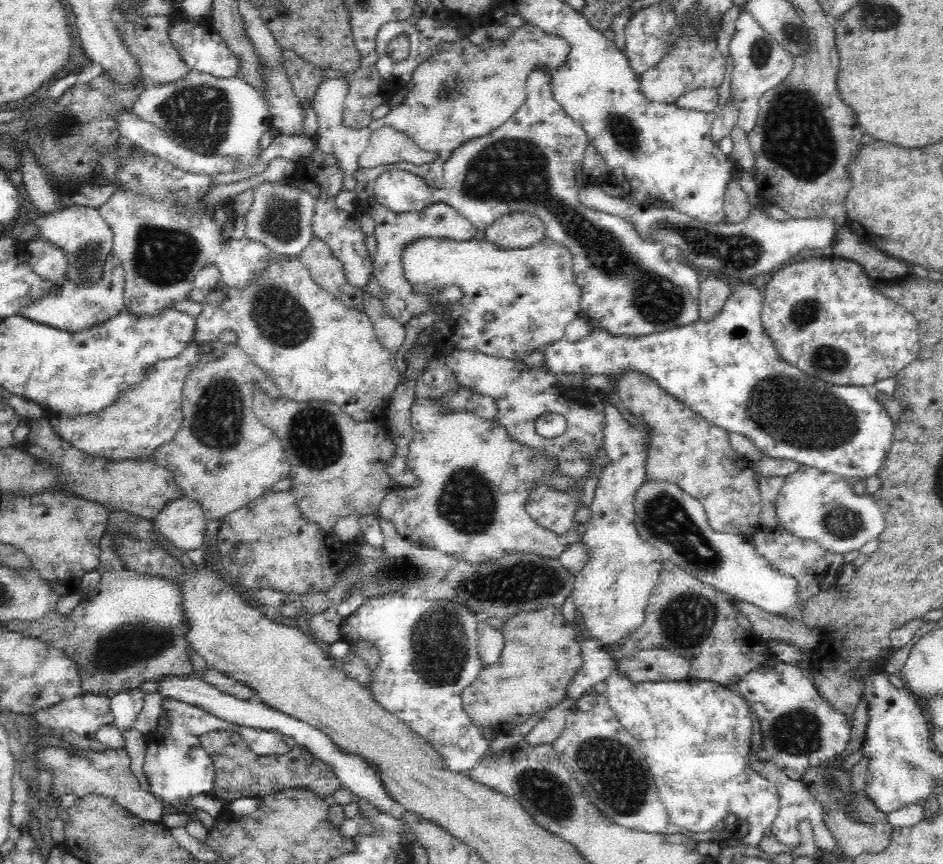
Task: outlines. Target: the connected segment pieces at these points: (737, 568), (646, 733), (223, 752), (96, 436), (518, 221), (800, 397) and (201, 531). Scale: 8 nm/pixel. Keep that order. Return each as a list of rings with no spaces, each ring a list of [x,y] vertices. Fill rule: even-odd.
[[[664,479],[645,480],[642,486],[636,489],[632,499],[633,525],[640,538],[651,544],[661,554],[662,560],[673,562],[690,572],[700,582],[712,586],[728,596],[733,602],[745,602],[759,607],[760,610],[782,617],[800,620],[801,606],[804,600],[797,600],[795,580],[774,570],[749,543],[748,537],[738,534],[721,533],[715,531],[708,521],[708,513],[702,502],[689,495],[680,486],[664,481]]]
[[[618,662],[611,668],[606,682],[605,696],[619,723],[631,734],[642,748],[656,782],[659,797],[669,814],[669,822],[686,834],[700,833],[724,821],[727,817],[746,820],[750,825],[748,834],[742,838],[746,848],[758,848],[779,811],[779,794],[774,783],[768,782],[747,763],[750,746],[749,732],[752,718],[746,703],[716,682],[694,678],[676,679],[672,682],[632,682],[620,671]]]
[[[228,729],[203,734],[200,744],[214,764],[212,795],[225,803],[240,798],[259,800],[290,788],[303,788],[314,798],[331,799],[332,794],[342,788],[330,767],[298,746],[284,755],[260,756],[244,743],[240,734]]]
[[[192,341],[174,358],[152,363],[140,382],[120,391],[108,406],[91,413],[68,415],[58,411],[48,414],[49,425],[61,440],[87,455],[112,462],[134,460],[136,463],[150,463],[156,450],[171,442],[182,426],[184,379],[205,350],[206,347]]]
[[[522,213],[504,214],[484,231],[484,240],[504,250],[535,246],[546,234],[540,219]]]
[[[740,282],[732,288],[727,301],[712,318],[698,318],[670,330],[632,339],[612,337],[604,330],[593,328],[586,339],[576,344],[570,344],[564,338],[550,344],[544,350],[544,365],[555,375],[583,372],[612,378],[622,371],[638,369],[708,422],[725,431],[747,436],[768,458],[793,460],[846,479],[864,481],[874,476],[891,445],[894,422],[876,400],[872,389],[824,384],[785,364],[764,332],[762,303],[762,294],[752,282]]]
[[[172,500],[155,518],[154,526],[178,550],[198,550],[207,546],[206,518],[197,502]]]

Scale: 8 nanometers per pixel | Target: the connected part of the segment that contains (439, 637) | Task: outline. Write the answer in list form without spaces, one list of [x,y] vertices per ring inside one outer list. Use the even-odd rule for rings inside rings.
[[[386,596],[368,600],[354,610],[340,624],[340,634],[346,642],[364,639],[373,642],[380,654],[380,662],[370,671],[366,687],[372,699],[386,711],[396,716],[420,738],[423,738],[443,758],[443,765],[450,771],[466,773],[475,762],[491,750],[492,740],[482,735],[462,709],[460,694],[479,678],[484,668],[478,651],[478,620],[463,606],[445,600],[413,600],[403,596]]]

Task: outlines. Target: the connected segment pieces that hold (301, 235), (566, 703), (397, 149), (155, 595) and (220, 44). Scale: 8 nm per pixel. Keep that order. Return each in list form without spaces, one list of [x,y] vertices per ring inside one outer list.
[[[286,181],[260,182],[252,186],[252,204],[244,214],[244,237],[264,244],[274,255],[299,255],[315,235],[312,220],[316,201],[304,189],[286,187]]]
[[[568,699],[560,701],[560,704],[553,710],[547,712],[547,716],[532,727],[525,737],[527,742],[532,746],[540,744],[552,745],[556,738],[562,734],[566,726],[568,714],[574,710],[574,703]]]
[[[384,126],[369,136],[369,144],[360,154],[358,166],[362,169],[391,167],[395,162],[410,162],[414,166],[424,166],[436,159],[436,151],[422,151],[411,137],[390,126]]]
[[[111,511],[110,516],[108,517],[107,527],[105,528],[99,544],[99,565],[97,566],[96,570],[100,573],[100,582],[91,591],[86,591],[85,593],[80,592],[81,600],[78,606],[76,606],[74,610],[70,612],[70,614],[60,614],[60,612],[57,612],[56,610],[48,611],[39,619],[32,619],[31,621],[19,621],[18,619],[12,619],[11,621],[3,624],[1,627],[12,632],[23,631],[33,639],[38,639],[42,642],[52,645],[54,648],[64,651],[68,655],[68,658],[76,663],[78,677],[80,677],[80,681],[82,681],[82,695],[95,695],[110,698],[116,694],[121,694],[124,691],[135,689],[141,690],[142,686],[144,686],[144,682],[162,683],[170,676],[182,676],[190,678],[190,676],[194,675],[194,671],[192,670],[192,660],[190,660],[190,650],[192,650],[192,647],[190,648],[190,643],[187,639],[188,630],[190,630],[190,623],[188,623],[188,617],[186,617],[186,614],[184,614],[184,605],[182,605],[184,600],[182,588],[184,588],[184,585],[180,583],[180,579],[178,579],[178,577],[160,577],[160,575],[152,573],[138,573],[138,571],[128,569],[128,565],[126,565],[126,561],[122,559],[122,555],[118,553],[118,545],[116,545],[116,542],[118,542],[118,540],[122,540],[122,538],[129,538],[129,540],[135,540],[135,542],[149,542],[149,544],[155,544],[155,546],[163,548],[163,550],[165,550],[165,552],[168,554],[173,554],[170,552],[170,548],[166,548],[166,546],[160,542],[160,538],[158,538],[158,534],[156,534],[156,530],[154,530],[154,526],[152,523],[150,523],[150,520],[134,516],[132,513],[126,511]]]
[[[179,16],[174,17],[174,26],[170,28],[170,40],[176,49],[181,62],[189,68],[190,71],[214,75],[218,78],[230,78],[240,72],[242,61],[240,57],[226,45],[226,41],[219,34],[216,34],[210,24],[192,24],[181,20]]]

